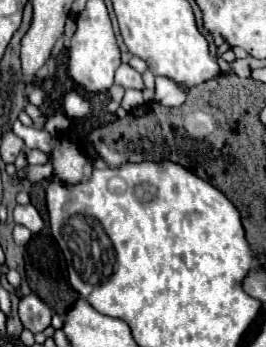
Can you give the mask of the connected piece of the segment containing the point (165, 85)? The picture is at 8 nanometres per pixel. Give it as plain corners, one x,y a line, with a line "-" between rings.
157,76
157,88
155,88
155,100
163,106
181,106
187,100
187,88
181,88
175,80
169,80
167,76

